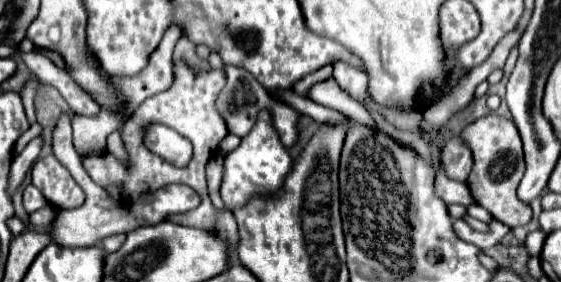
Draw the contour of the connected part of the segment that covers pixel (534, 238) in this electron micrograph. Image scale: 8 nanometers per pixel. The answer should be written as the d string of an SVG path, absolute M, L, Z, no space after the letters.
M535 230L535 232L527 234L525 246L527 246L527 250L529 250L531 256L539 256L539 252L543 248L543 240L545 240L545 232L543 230Z

